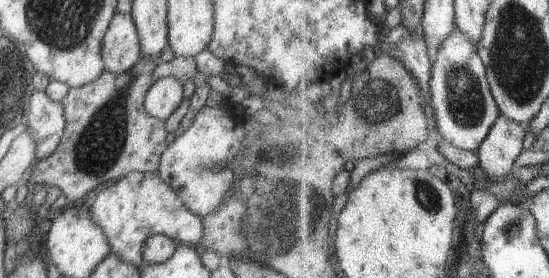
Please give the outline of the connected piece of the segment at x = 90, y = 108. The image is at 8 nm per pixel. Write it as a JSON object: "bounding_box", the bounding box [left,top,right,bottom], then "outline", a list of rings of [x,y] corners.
{"bounding_box":[27,56,166,205],"outline":[[[139,56],[139,59],[121,73],[103,70],[95,81],[78,88],[69,88],[61,98],[60,104],[65,125],[57,149],[45,159],[35,162],[27,180],[29,186],[43,184],[57,187],[65,196],[67,205],[75,204],[83,195],[95,189],[97,185],[109,179],[125,177],[129,172],[155,172],[158,169],[161,154],[166,148],[164,120],[149,115],[143,107],[144,95],[154,82],[155,66],[161,62],[157,58]]]}

